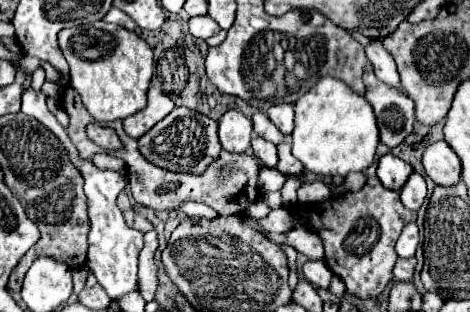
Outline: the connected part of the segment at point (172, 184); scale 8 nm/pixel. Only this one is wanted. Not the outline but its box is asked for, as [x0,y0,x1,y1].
[105,120,261,220]

